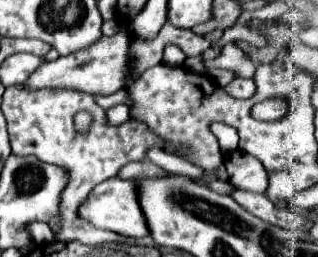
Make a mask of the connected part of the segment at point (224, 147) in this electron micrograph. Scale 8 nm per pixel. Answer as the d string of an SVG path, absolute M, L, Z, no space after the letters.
M213 123L211 125L211 133L217 137L219 147L225 155L233 153L237 149L237 131L225 123Z

